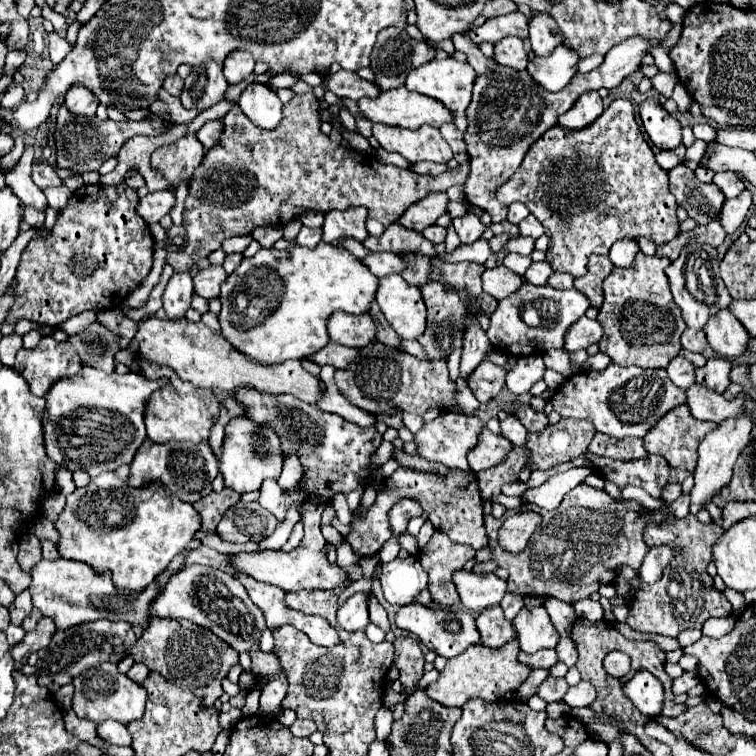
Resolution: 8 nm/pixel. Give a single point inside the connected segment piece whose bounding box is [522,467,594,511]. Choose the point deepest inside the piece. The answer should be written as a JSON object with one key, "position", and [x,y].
{"position":[549,495]}

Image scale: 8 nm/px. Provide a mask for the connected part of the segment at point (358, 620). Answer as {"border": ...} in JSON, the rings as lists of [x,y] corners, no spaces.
{"border":[[[354,593],[348,597],[340,609],[338,609],[338,625],[346,631],[358,631],[366,629],[370,623],[368,619],[368,605],[366,605],[366,593]]]}

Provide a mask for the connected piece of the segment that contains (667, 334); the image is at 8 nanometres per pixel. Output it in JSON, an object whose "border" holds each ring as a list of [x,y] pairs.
{"border":[[[638,253],[630,267],[614,267],[604,279],[604,303],[598,313],[598,323],[602,325],[604,335],[598,347],[614,363],[624,367],[636,365],[666,369],[678,355],[680,333],[686,329],[686,325],[680,315],[680,307],[672,299],[668,277],[664,277],[664,269],[668,265],[668,259]]]}

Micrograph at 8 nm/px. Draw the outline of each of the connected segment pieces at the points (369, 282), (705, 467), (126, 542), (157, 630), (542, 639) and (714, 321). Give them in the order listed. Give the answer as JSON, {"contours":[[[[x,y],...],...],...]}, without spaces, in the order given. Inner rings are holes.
{"contours":[[[[322,241],[314,249],[300,245],[286,251],[260,249],[254,257],[242,259],[240,267],[224,281],[218,321],[222,335],[258,363],[276,365],[288,359],[306,359],[330,341],[326,319],[334,311],[366,313],[376,289],[378,277],[372,277],[356,257],[336,245]]],[[[738,415],[736,419],[724,419],[714,431],[710,431],[702,439],[702,443],[698,447],[698,465],[694,469],[696,485],[690,491],[690,499],[692,499],[690,513],[696,515],[702,509],[702,503],[712,501],[712,497],[728,483],[728,477],[732,477],[732,467],[734,467],[740,451],[744,449],[744,445],[750,443],[752,427],[754,427],[754,423],[748,415]]],[[[108,471],[66,497],[66,507],[54,527],[60,533],[58,553],[62,559],[82,561],[96,573],[108,571],[116,589],[142,593],[148,583],[186,549],[200,529],[200,517],[190,503],[180,501],[176,495],[154,495],[144,503],[132,503],[132,489]],[[118,513],[120,519],[128,519],[126,525],[120,523],[120,527],[116,527],[118,523],[112,515],[116,517]]],[[[150,619],[142,637],[132,647],[134,661],[144,663],[150,671],[158,671],[164,679],[182,689],[190,689],[196,697],[204,699],[204,705],[212,705],[222,695],[222,679],[228,669],[238,663],[238,651],[212,631],[202,629],[184,619]]],[[[522,607],[512,623],[520,649],[526,653],[552,649],[560,641],[560,635],[544,607]]],[[[720,309],[720,313],[712,315],[704,327],[706,339],[714,353],[724,359],[736,359],[746,351],[746,343],[750,339],[744,325],[730,313],[730,309]]]]}

